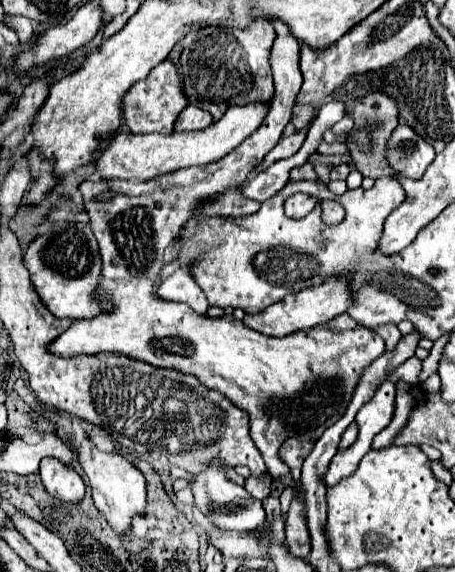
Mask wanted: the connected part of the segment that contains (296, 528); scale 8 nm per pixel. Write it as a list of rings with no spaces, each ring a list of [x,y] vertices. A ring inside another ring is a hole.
[[[268,20],[274,26],[276,40],[270,54],[270,68],[274,76],[276,94],[270,102],[270,110],[262,122],[262,126],[248,136],[238,148],[234,148],[228,156],[224,156],[218,162],[212,162],[208,166],[194,166],[184,168],[172,174],[166,174],[156,180],[148,182],[128,182],[128,180],[112,180],[112,182],[92,182],[86,180],[80,184],[80,192],[86,202],[86,210],[90,214],[92,230],[98,238],[100,256],[102,256],[102,276],[100,278],[100,290],[102,294],[116,304],[116,310],[110,314],[100,314],[92,320],[76,320],[62,336],[58,336],[50,344],[50,352],[58,356],[78,356],[78,354],[100,354],[100,352],[116,352],[130,356],[134,360],[148,362],[152,366],[172,366],[186,374],[194,374],[204,386],[220,390],[224,396],[228,396],[238,408],[246,410],[250,414],[250,434],[256,444],[256,448],[262,452],[262,458],[268,466],[268,472],[278,478],[284,486],[294,488],[298,494],[290,504],[290,510],[286,514],[286,544],[288,550],[296,556],[308,556],[310,552],[310,534],[304,518],[304,500],[300,494],[300,484],[292,482],[288,466],[278,456],[278,450],[286,438],[296,440],[318,440],[320,434],[332,426],[336,420],[342,418],[352,392],[360,380],[360,374],[366,366],[372,364],[382,352],[384,352],[384,340],[374,334],[368,328],[356,328],[346,332],[332,332],[328,328],[308,328],[294,334],[288,334],[284,338],[264,336],[252,328],[246,328],[242,320],[226,320],[216,318],[208,320],[202,314],[196,314],[188,304],[180,302],[168,302],[164,298],[158,298],[154,282],[160,276],[164,268],[164,250],[174,244],[178,238],[182,238],[182,232],[186,224],[194,218],[194,212],[208,200],[220,196],[222,192],[230,188],[240,188],[248,174],[256,170],[256,166],[264,160],[264,156],[278,144],[282,130],[290,122],[292,106],[296,102],[296,94],[302,86],[302,72],[298,66],[300,60],[300,44],[296,38],[292,38],[292,30],[284,26],[284,22]],[[104,190],[114,192],[112,198],[98,198]]]

